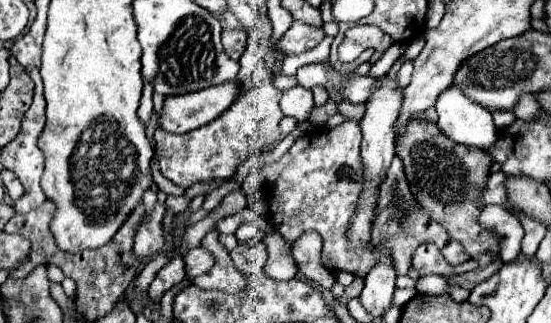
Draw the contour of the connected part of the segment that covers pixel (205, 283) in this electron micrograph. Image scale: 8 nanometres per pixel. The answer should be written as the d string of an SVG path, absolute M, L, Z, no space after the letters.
M212 230L202 238L202 246L210 250L216 258L216 264L210 272L198 276L194 284L202 290L220 290L226 294L240 294L248 286L248 278L244 272L238 272L228 250L218 242L218 232Z

